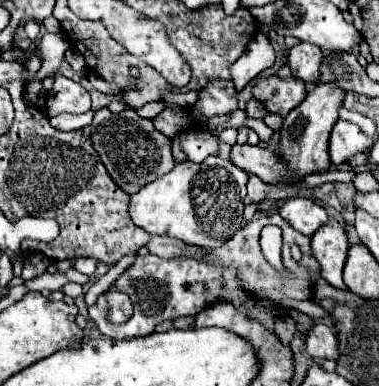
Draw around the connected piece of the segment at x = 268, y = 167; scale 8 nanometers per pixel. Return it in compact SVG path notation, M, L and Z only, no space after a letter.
M235 144L231 146L231 162L241 166L245 172L257 174L263 182L277 182L281 174L285 174L285 166L281 166L281 160L275 158L275 154L261 146L249 146L249 144Z

